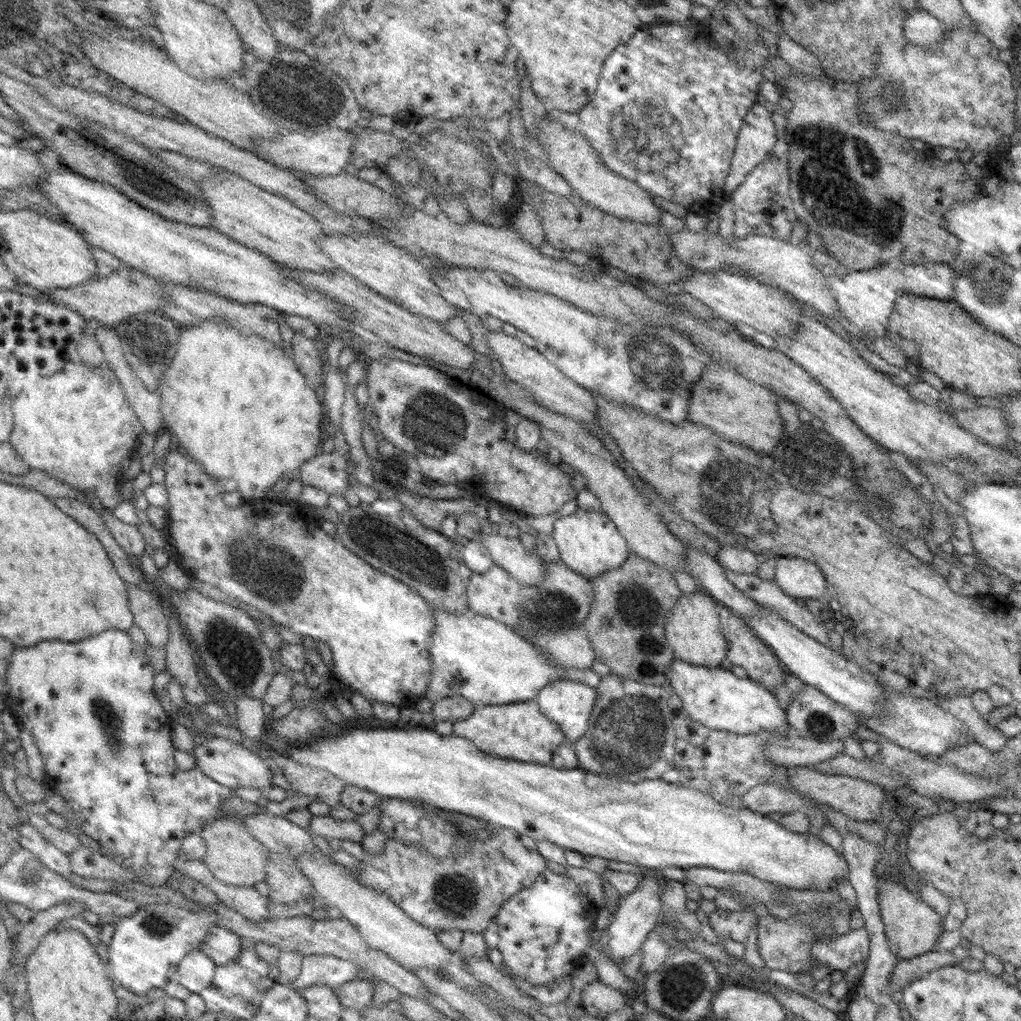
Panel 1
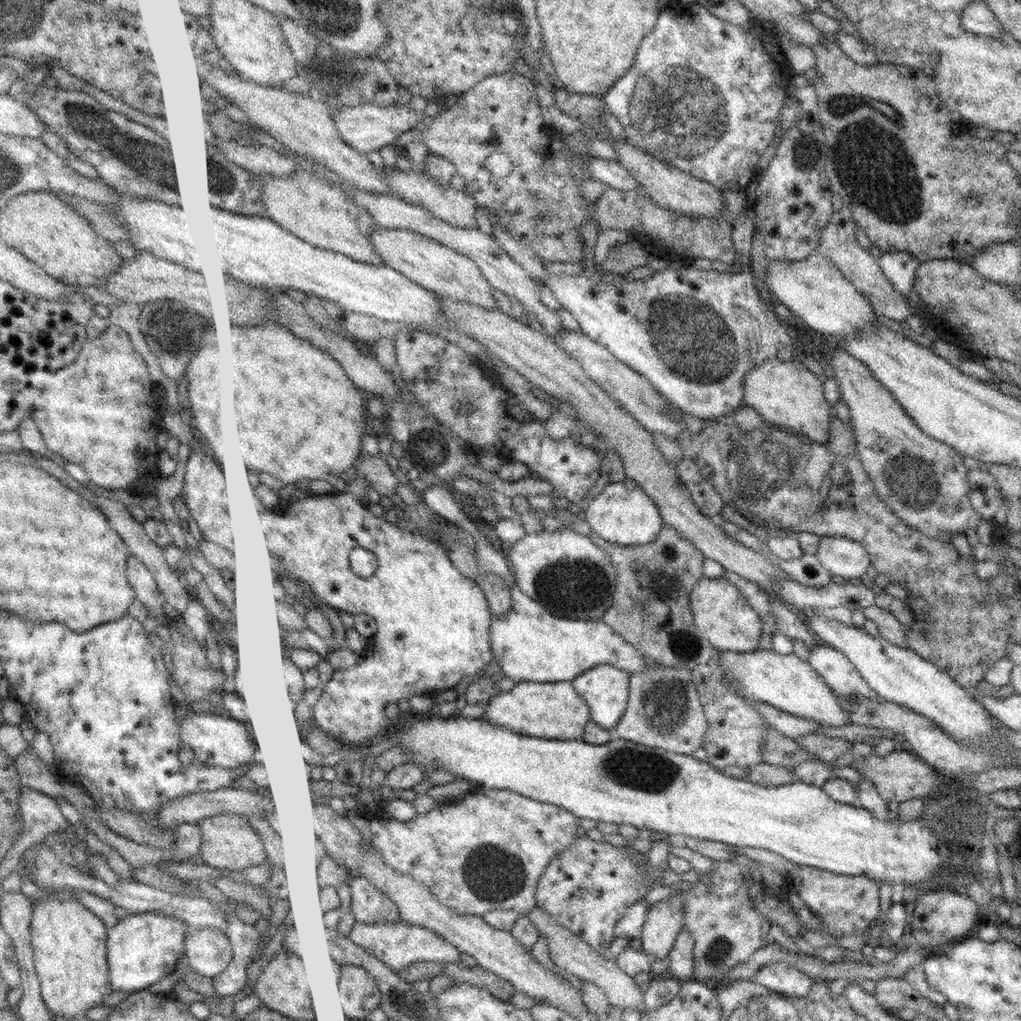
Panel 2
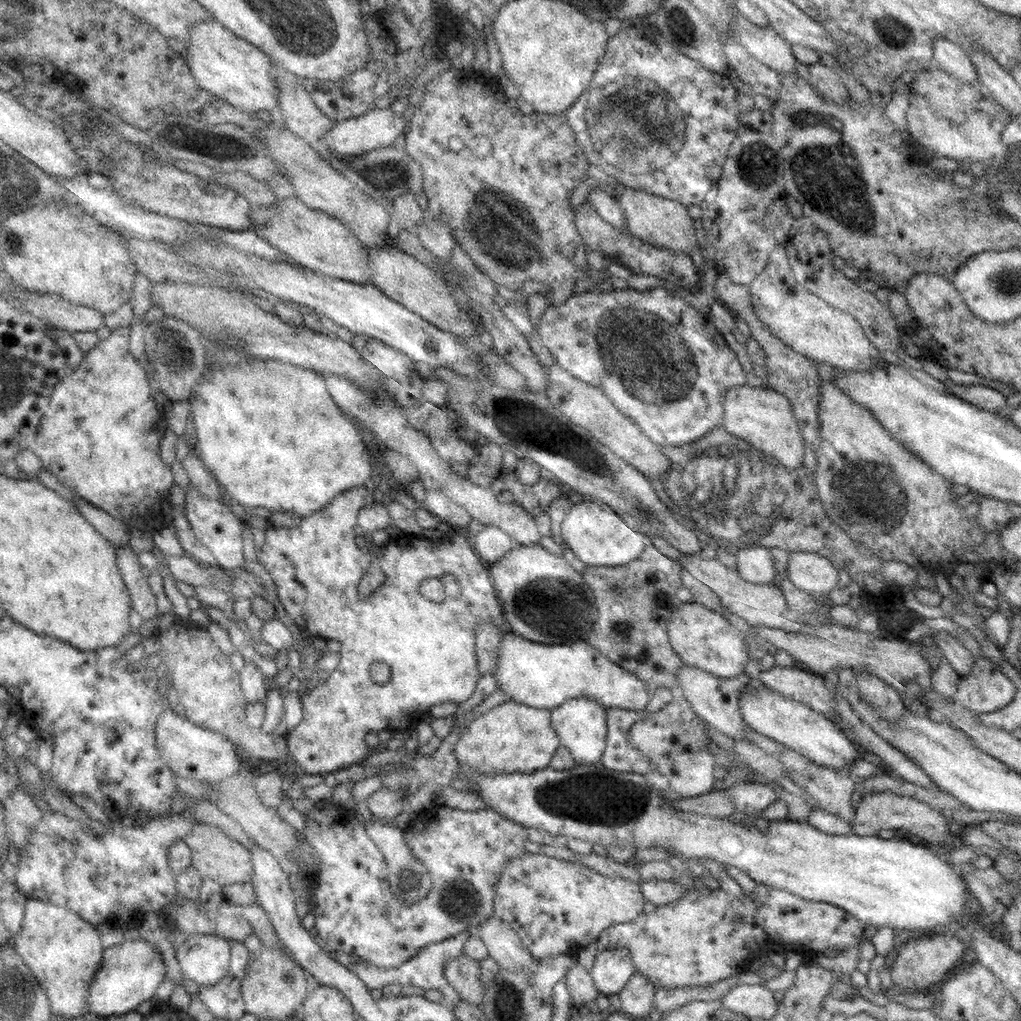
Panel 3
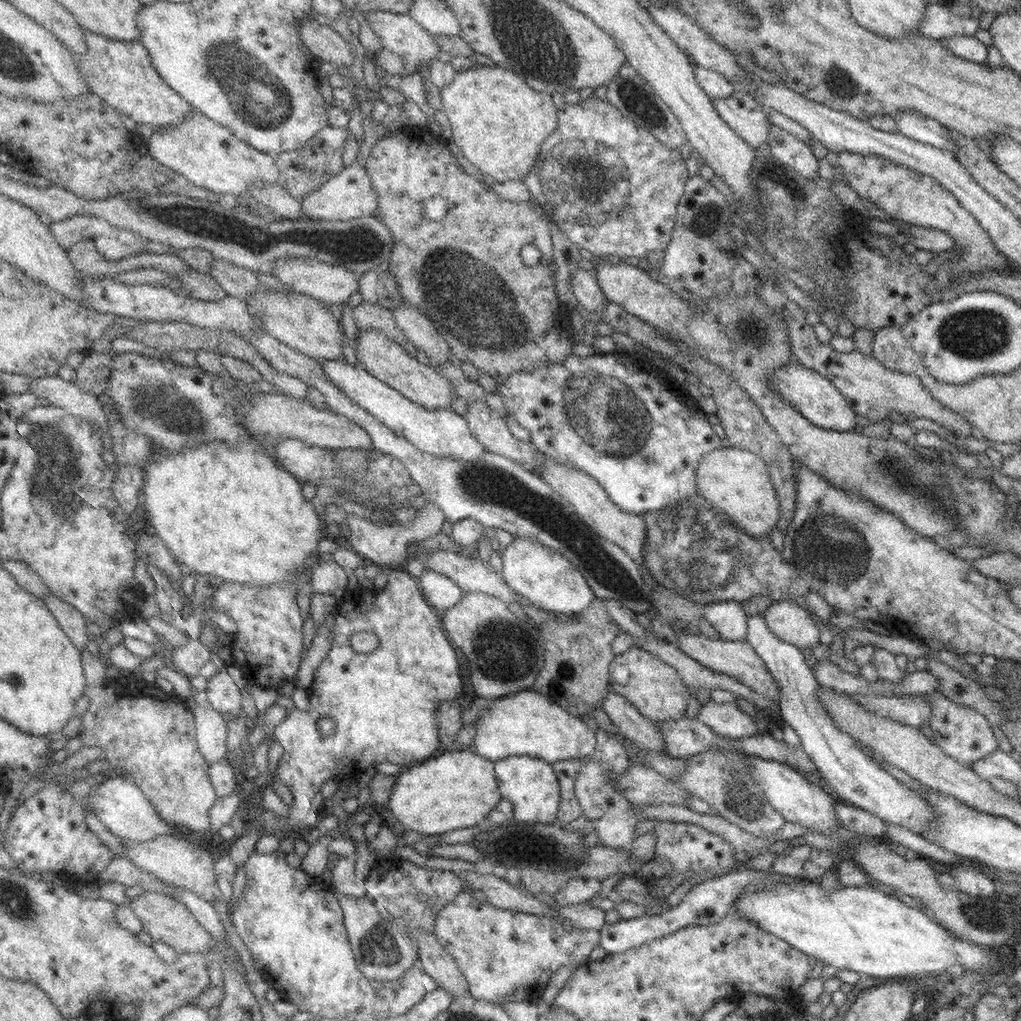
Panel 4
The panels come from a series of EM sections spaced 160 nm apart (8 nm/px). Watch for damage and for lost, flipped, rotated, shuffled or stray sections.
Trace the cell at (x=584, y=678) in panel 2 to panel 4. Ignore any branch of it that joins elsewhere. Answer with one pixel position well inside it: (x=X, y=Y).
(x=531, y=785)

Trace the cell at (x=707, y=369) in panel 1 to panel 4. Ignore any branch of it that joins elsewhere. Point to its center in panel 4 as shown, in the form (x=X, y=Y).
(x=737, y=482)

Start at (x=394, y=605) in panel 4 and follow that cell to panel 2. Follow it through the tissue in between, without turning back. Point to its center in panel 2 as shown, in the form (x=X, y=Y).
(x=433, y=626)

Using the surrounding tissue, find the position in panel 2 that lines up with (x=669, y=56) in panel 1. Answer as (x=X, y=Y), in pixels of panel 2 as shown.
(x=701, y=34)

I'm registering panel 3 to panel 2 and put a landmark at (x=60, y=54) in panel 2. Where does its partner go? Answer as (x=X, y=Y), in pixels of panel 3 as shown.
(x=54, y=59)

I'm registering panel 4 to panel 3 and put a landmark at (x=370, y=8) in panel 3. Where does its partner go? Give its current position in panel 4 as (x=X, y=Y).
(x=318, y=76)

